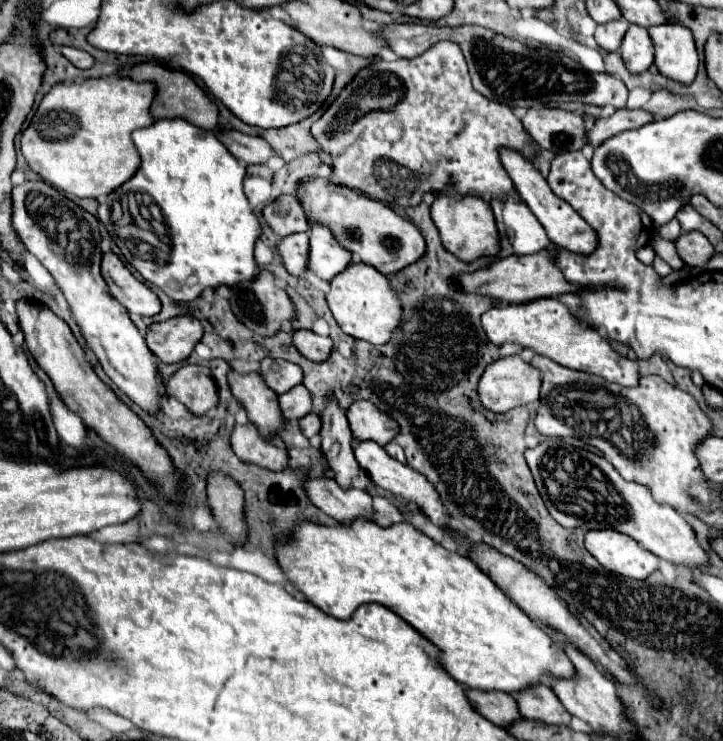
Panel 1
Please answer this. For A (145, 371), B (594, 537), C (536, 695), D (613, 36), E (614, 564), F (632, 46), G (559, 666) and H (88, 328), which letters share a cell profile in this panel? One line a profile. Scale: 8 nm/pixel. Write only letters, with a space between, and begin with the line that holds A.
A H
B E
C
D
F
G

